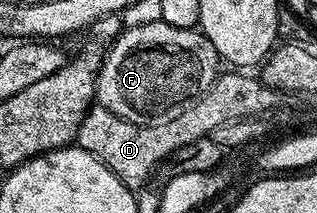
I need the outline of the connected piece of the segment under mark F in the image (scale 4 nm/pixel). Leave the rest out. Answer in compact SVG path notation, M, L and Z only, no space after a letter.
M162 19L125 29L109 48L104 67L97 74L96 100L101 107L133 124L163 124L176 118L187 104L203 96L220 75L218 51L201 31L168 26Z

